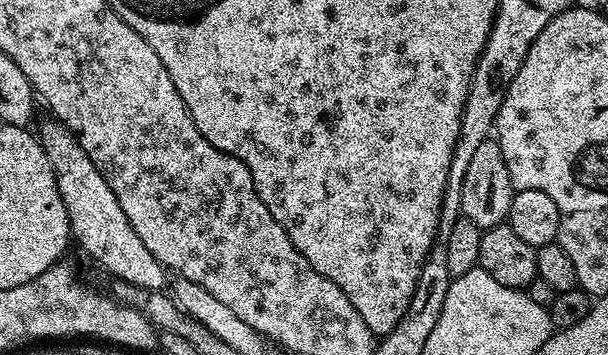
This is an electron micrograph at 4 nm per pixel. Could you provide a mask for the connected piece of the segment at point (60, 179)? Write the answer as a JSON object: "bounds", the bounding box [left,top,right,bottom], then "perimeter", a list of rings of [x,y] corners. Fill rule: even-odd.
{"bounds":[36,119,168,290],"perimeter":[[[57,119],[49,120],[44,122],[39,129],[36,129],[37,139],[44,147],[44,155],[48,155],[48,163],[52,163],[52,171],[56,175],[56,187],[60,191],[60,199],[64,199],[64,211],[68,211],[71,238],[76,242],[76,245],[78,241],[79,247],[96,264],[103,265],[111,273],[111,278],[124,283],[132,283],[136,287],[144,287],[145,289],[165,290],[168,285],[166,266],[161,265],[154,258],[152,251],[148,251],[148,247],[144,247],[140,235],[136,235],[132,223],[128,223],[128,215],[124,215],[124,210],[120,207],[116,195],[112,195],[112,187],[108,187],[108,183],[104,183],[104,175],[100,175],[100,171],[96,171],[96,163],[92,163],[92,159],[88,159],[84,147],[80,147],[76,135],[72,135],[72,131],[64,122]]]}

